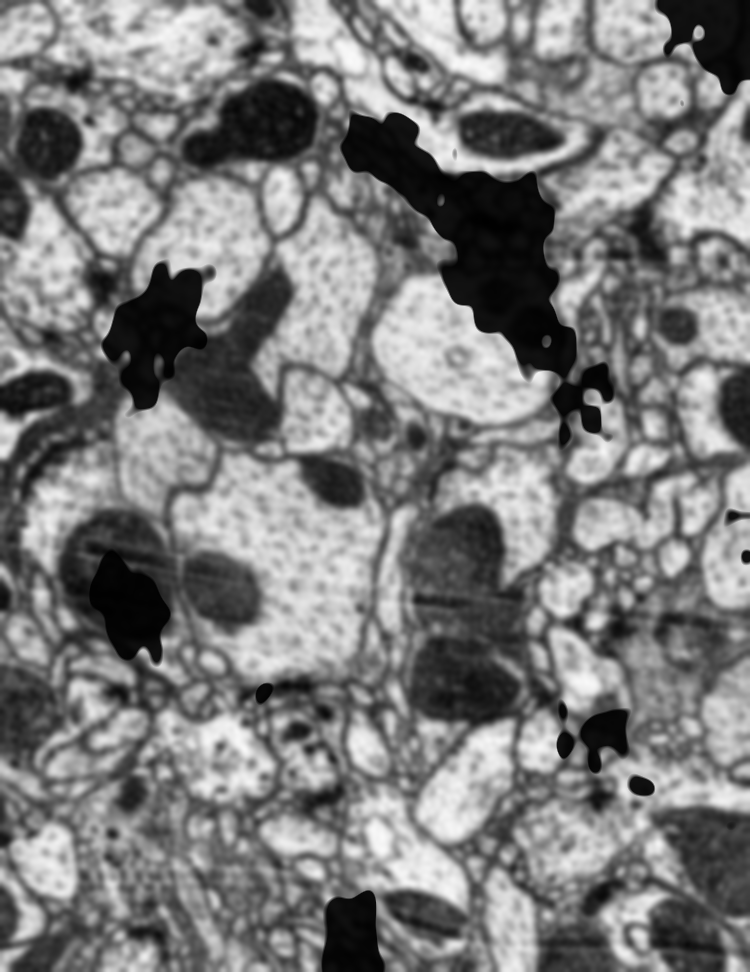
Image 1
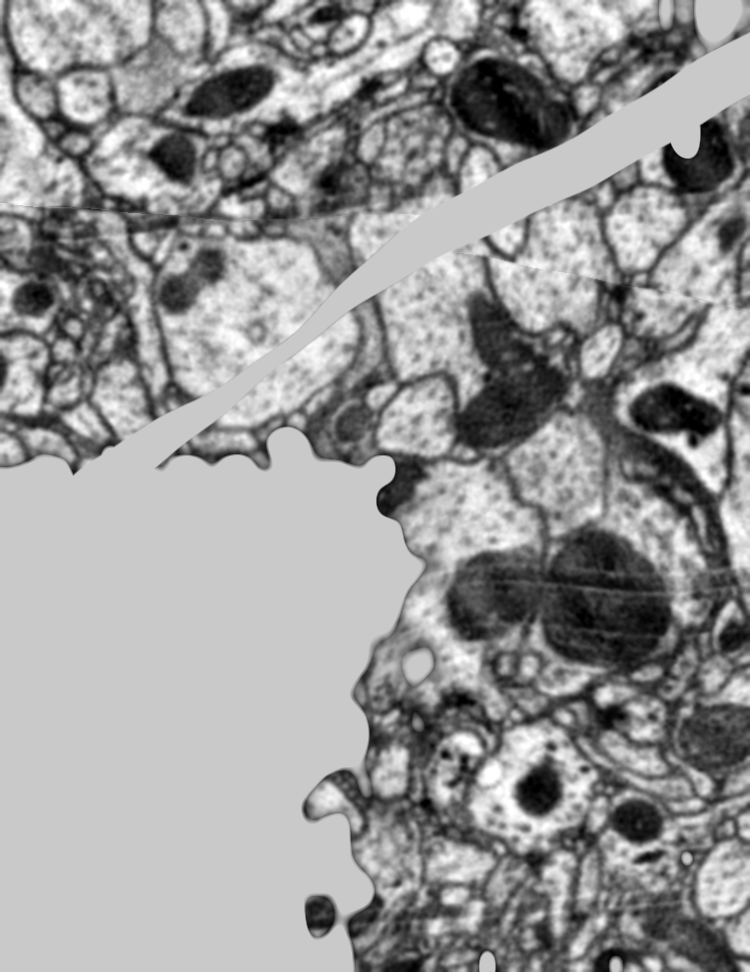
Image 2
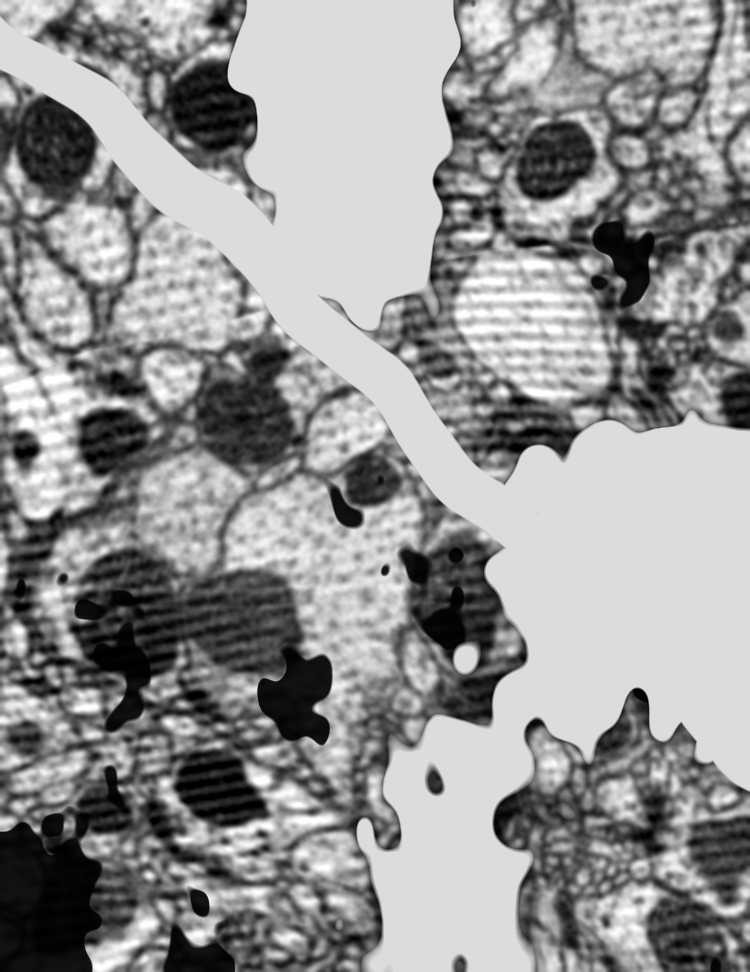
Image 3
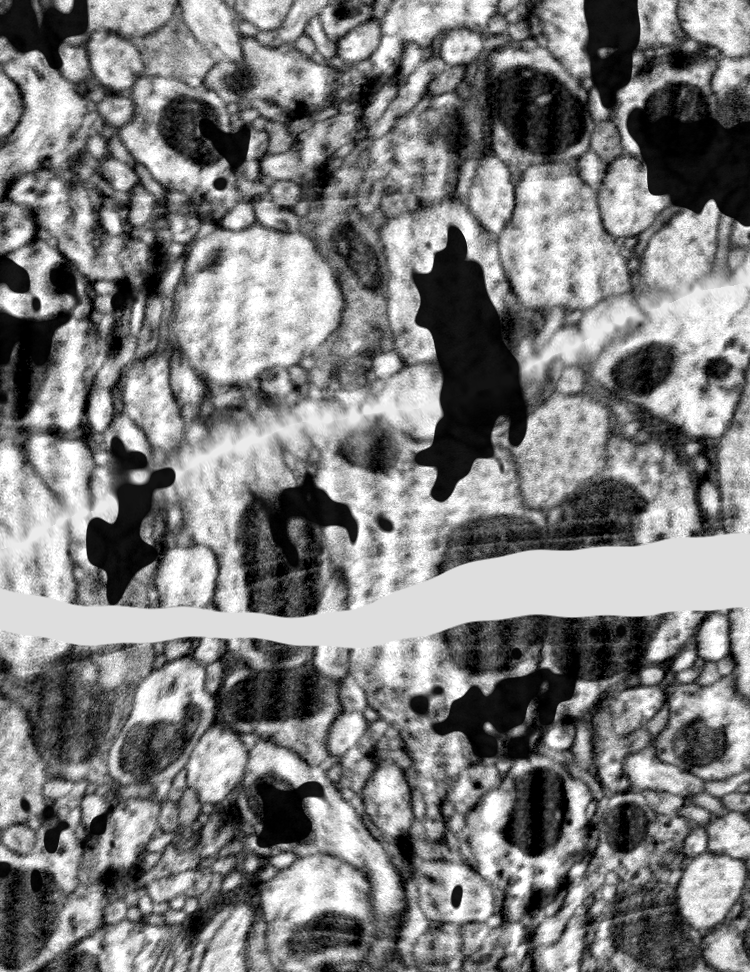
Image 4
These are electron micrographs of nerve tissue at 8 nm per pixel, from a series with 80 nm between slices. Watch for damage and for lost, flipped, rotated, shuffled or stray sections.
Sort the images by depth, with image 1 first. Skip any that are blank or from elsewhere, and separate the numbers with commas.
1, 2, 4, 3

